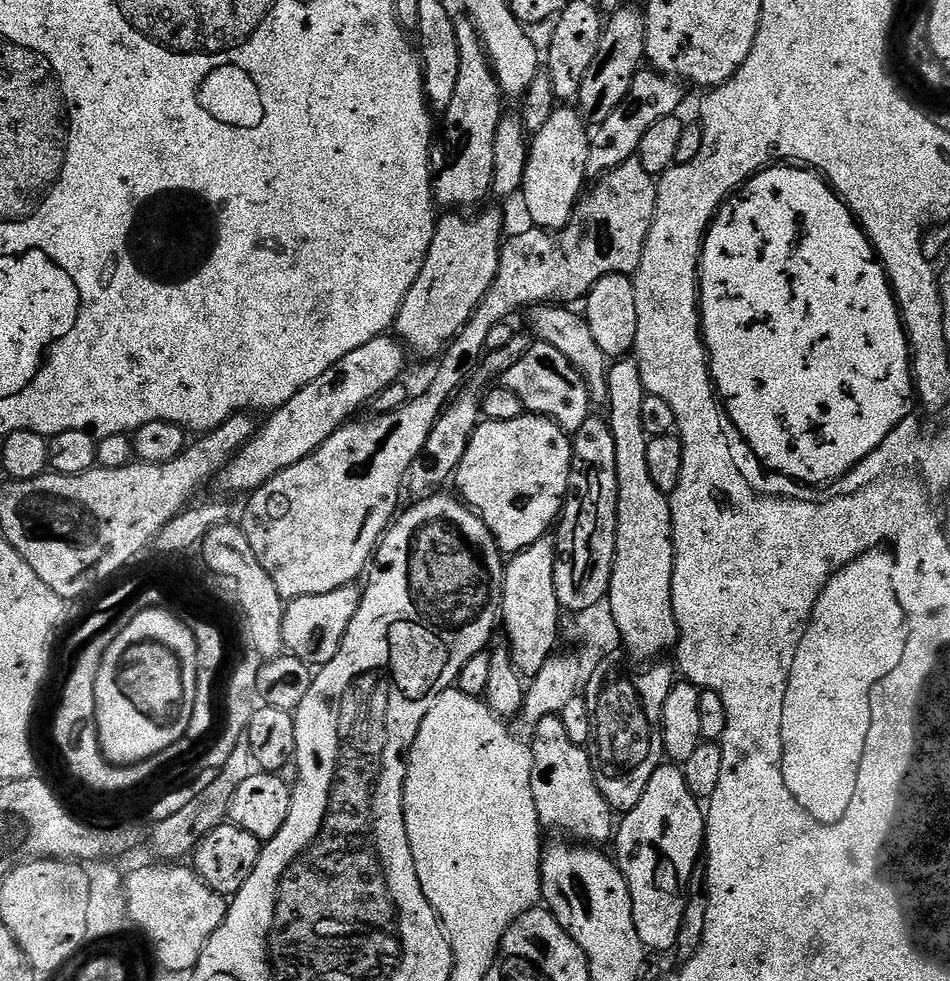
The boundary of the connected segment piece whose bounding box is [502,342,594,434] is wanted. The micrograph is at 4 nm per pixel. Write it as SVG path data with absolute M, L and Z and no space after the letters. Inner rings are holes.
M543 342L533 343L529 350L510 370L506 370L502 377L503 387L514 390L522 402L525 413L533 416L544 416L569 434L574 434L586 422L586 418L593 415L594 405L584 376L554 346Z

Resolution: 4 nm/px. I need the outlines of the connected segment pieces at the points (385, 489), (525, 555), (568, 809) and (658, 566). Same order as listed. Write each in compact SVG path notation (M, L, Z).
M633 158L622 162L617 168L609 168L593 184L596 185L587 189L572 214L572 223L566 227L559 230L534 227L526 234L509 236L503 241L498 274L490 290L460 335L445 347L439 357L440 365L436 368L432 385L417 400L416 397L409 399L404 407L395 408L393 412L373 415L369 424L345 424L333 436L326 438L326 442L322 442L314 454L302 458L302 462L294 462L294 466L282 470L247 497L248 505L244 508L242 521L244 537L250 542L250 550L254 550L254 558L262 562L262 570L274 578L274 586L278 586L278 594L284 601L296 600L299 596L330 594L330 590L356 584L359 576L361 579L365 575L384 533L397 515L400 492L402 496L408 471L410 466L414 466L414 458L422 454L422 446L426 446L426 438L430 438L430 430L434 430L440 413L447 409L456 393L471 381L468 379L478 372L486 355L486 334L490 334L495 324L505 323L512 318L508 316L523 308L528 310L549 302L583 301L588 291L602 278L632 276L636 273L642 262L642 250L646 246L650 226L654 222L657 181L646 174L640 160Z
M545 538L534 542L529 548L523 548L507 561L504 569L504 597L500 603L502 617L502 632L508 635L506 647L512 654L514 666L525 678L535 678L546 666L546 662L557 651L556 639L560 636L560 616L562 609L558 602L558 594L554 586L554 570L556 569L556 542L555 539Z
M559 715L535 721L530 739L534 806L545 829L565 832L565 837L588 846L604 846L614 836L614 810L598 790L592 773L592 757L581 745L570 742Z
M620 358L615 361L608 369L608 402L606 405L606 419L610 430L614 434L614 462L618 470L618 506L616 507L616 553L614 554L614 566L612 567L612 577L610 578L610 586L608 587L608 595L606 599L613 610L614 621L617 622L618 634L620 635L620 643L626 649L629 657L637 656L637 661L652 662L663 652L671 653L676 647L676 643L680 640L680 627L676 621L674 614L674 606L672 605L672 579L674 578L674 542L672 541L672 505L669 497L662 490L658 490L658 486L654 486L654 478L650 478L650 465L646 463L646 446L648 445L649 436L646 430L642 430L642 402L646 393L642 386L642 374L638 370L635 359Z

